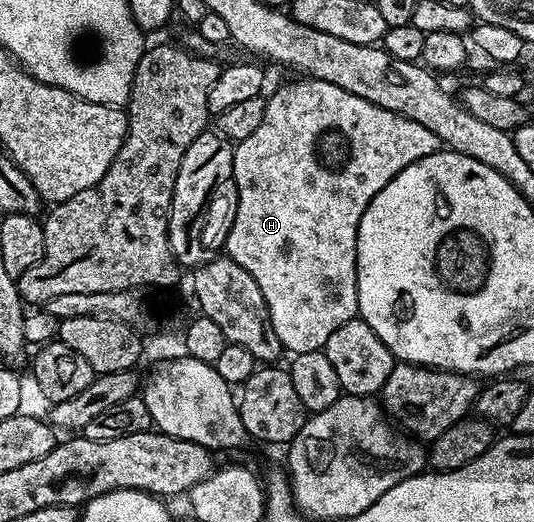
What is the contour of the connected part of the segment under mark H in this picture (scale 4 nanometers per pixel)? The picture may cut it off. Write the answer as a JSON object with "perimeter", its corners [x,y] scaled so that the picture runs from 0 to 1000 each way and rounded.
{"perimeter":[[[566,148],[558,159],[539,159],[524,167],[509,184],[500,184],[498,216],[491,224],[491,239],[468,255],[438,282],[438,316],[434,318],[434,343],[442,351],[442,414],[434,420],[434,437],[429,439],[425,494],[434,496],[476,538],[483,538],[483,554],[491,554],[491,569],[498,569],[502,586],[502,617],[506,632],[521,638],[521,653],[534,674],[547,680],[564,680],[582,672],[603,672],[610,653],[618,653],[618,638],[625,630],[640,630],[640,623],[654,619],[670,603],[670,531],[667,529],[667,464],[670,462],[670,431],[678,423],[678,408],[700,385],[704,372],[715,364],[736,339],[760,316],[775,316],[800,297],[811,297],[826,287],[828,276],[798,239],[783,239],[783,232],[768,232],[745,216],[730,216],[730,209],[715,209],[678,186],[663,186],[663,178],[648,178],[633,163],[618,155]]]}

